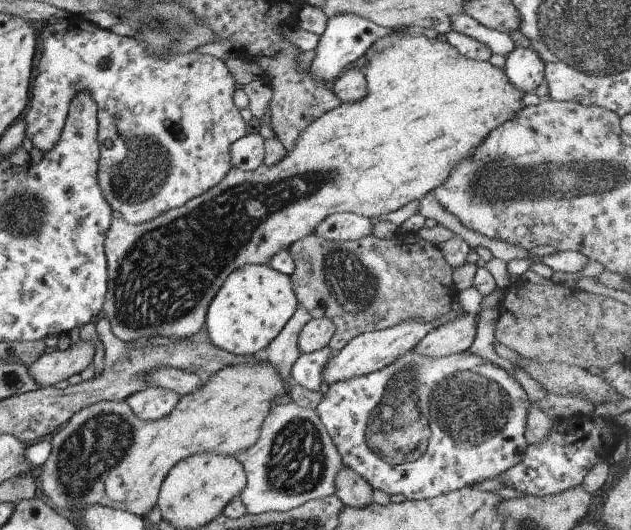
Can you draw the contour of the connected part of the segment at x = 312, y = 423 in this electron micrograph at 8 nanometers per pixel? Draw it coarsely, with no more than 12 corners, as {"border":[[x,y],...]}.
{"border":[[274,406],[234,455],[247,514],[335,494],[344,467],[316,409]]}

